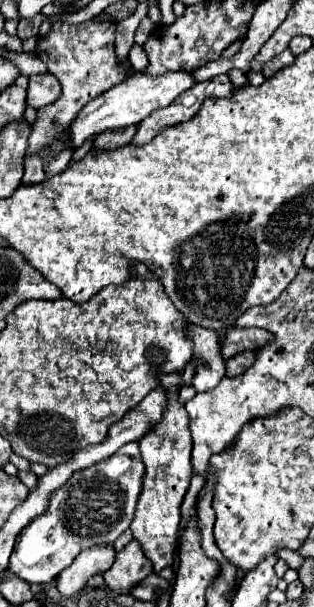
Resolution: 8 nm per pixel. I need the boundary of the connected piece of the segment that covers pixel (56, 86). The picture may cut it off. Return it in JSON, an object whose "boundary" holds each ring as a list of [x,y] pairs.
{"boundary":[[[48,74],[48,76],[30,76],[30,86],[28,86],[28,106],[32,108],[44,108],[52,102],[58,100],[62,88],[60,82]]]}

